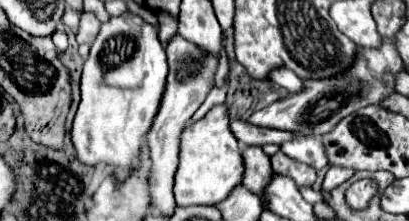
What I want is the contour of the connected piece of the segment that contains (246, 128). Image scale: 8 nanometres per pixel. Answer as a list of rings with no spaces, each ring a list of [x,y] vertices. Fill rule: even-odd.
[[[233,121],[231,123],[231,131],[235,135],[235,139],[241,143],[241,145],[265,145],[265,143],[275,143],[275,145],[281,145],[289,139],[293,139],[295,135],[291,131],[281,131],[281,129],[265,129],[265,127],[255,127],[255,125],[249,125],[245,121]]]

